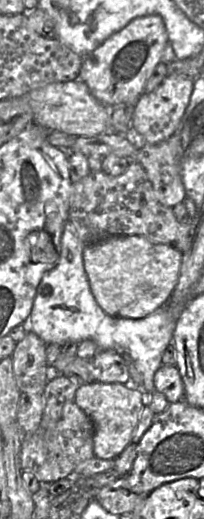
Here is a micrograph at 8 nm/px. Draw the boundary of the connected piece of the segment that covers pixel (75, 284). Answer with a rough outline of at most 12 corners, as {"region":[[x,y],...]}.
{"region":[[69,221],[29,318],[46,344],[126,353],[145,395],[172,343],[164,304],[120,318],[97,304]]}

